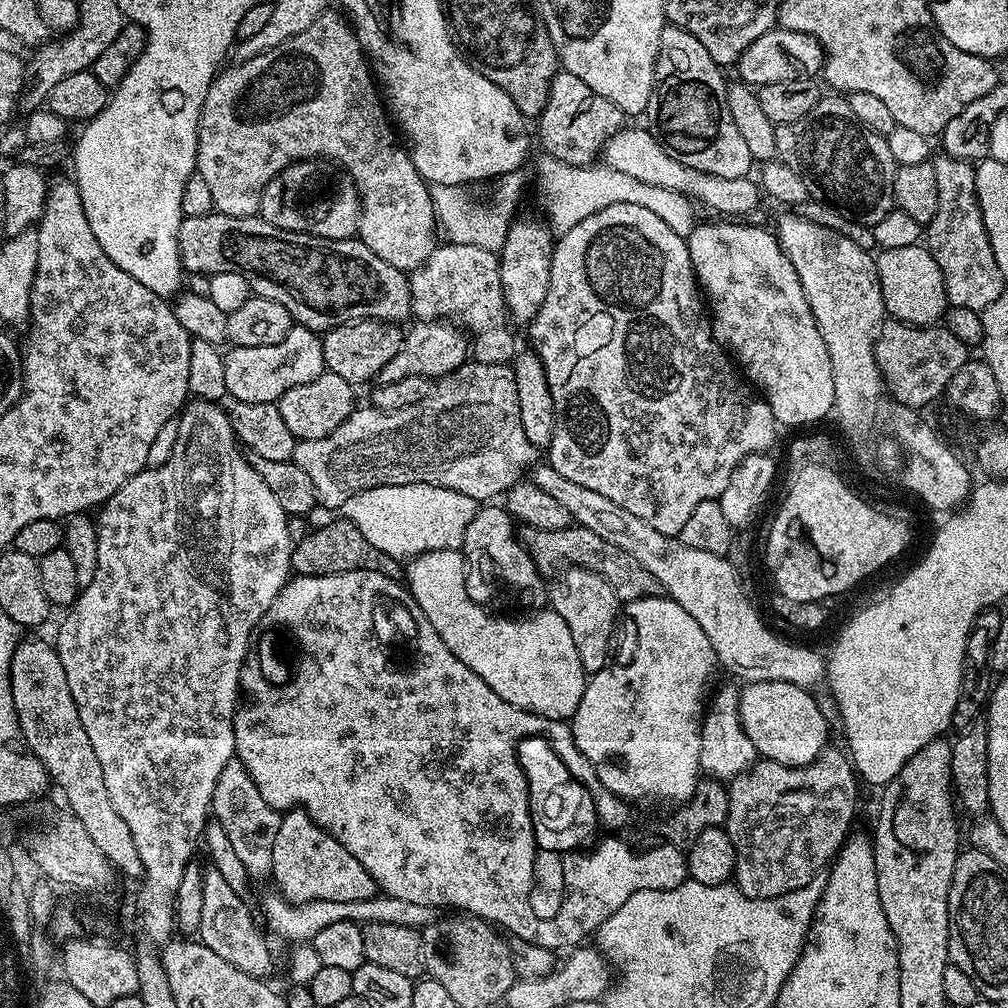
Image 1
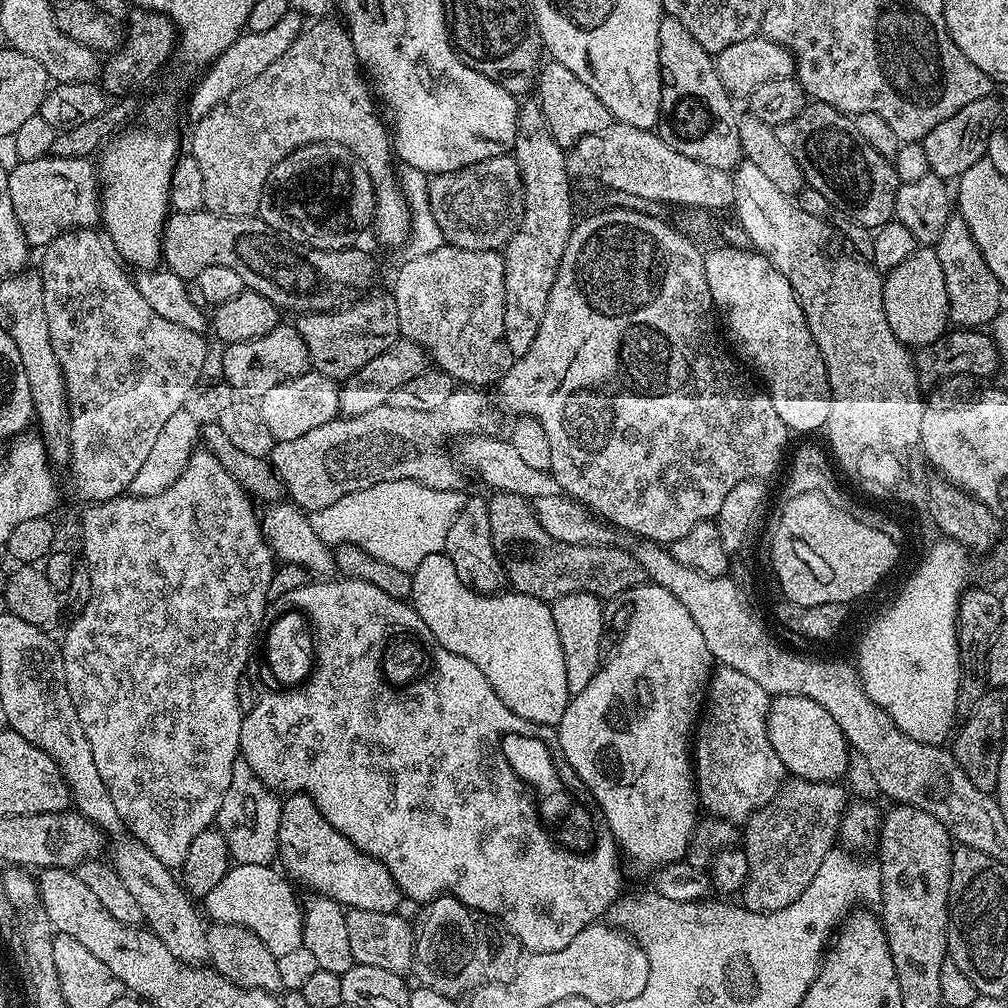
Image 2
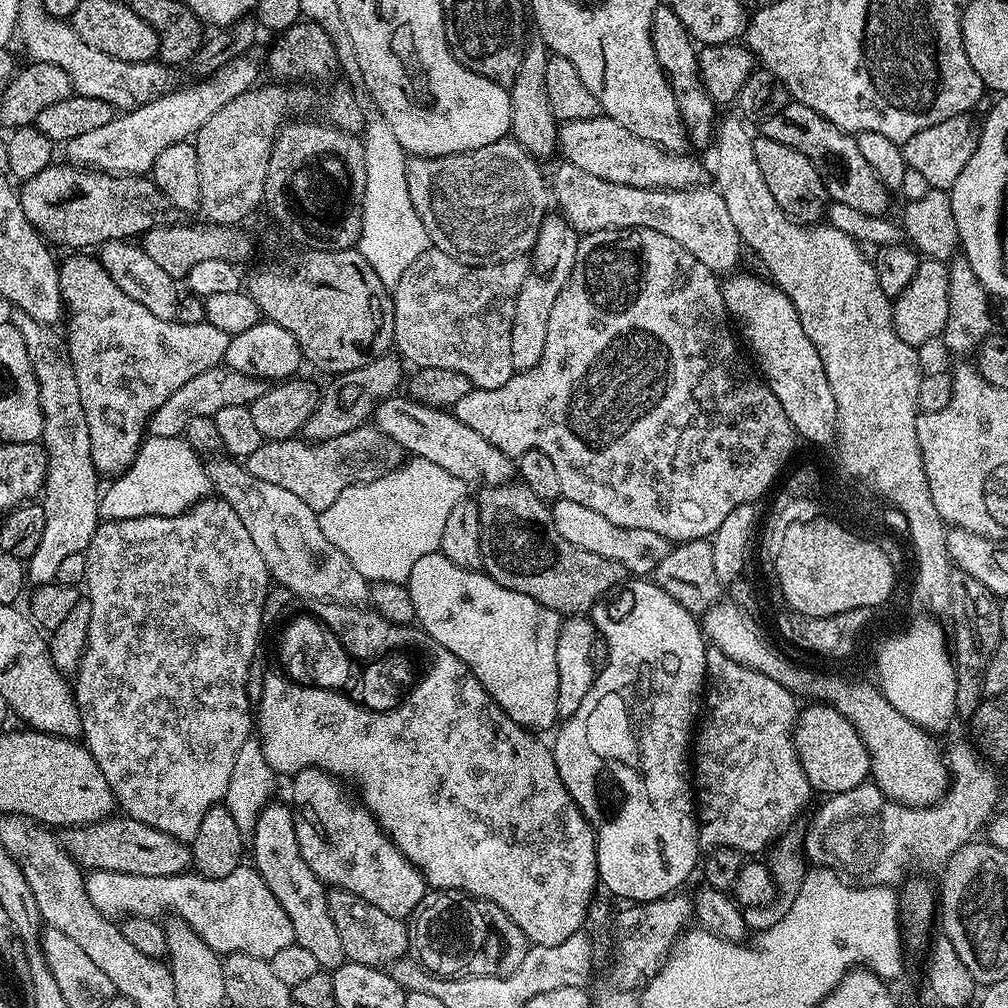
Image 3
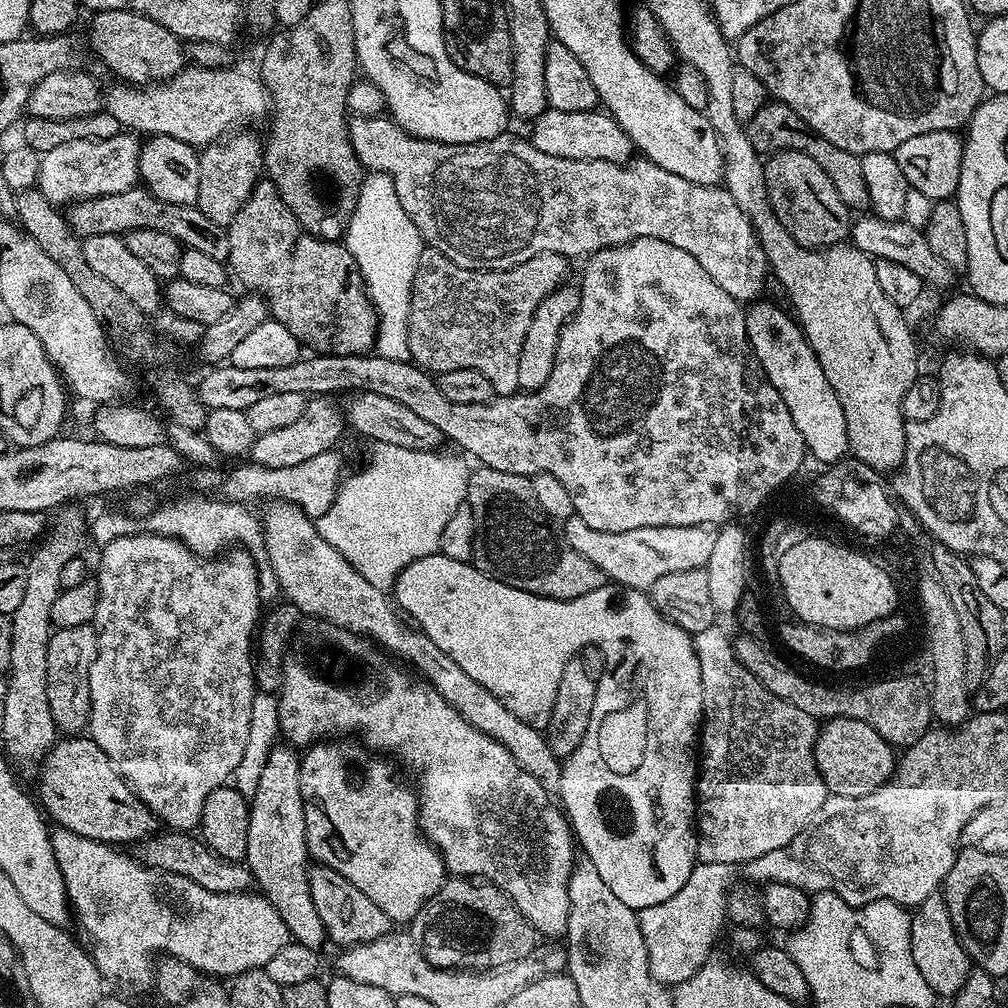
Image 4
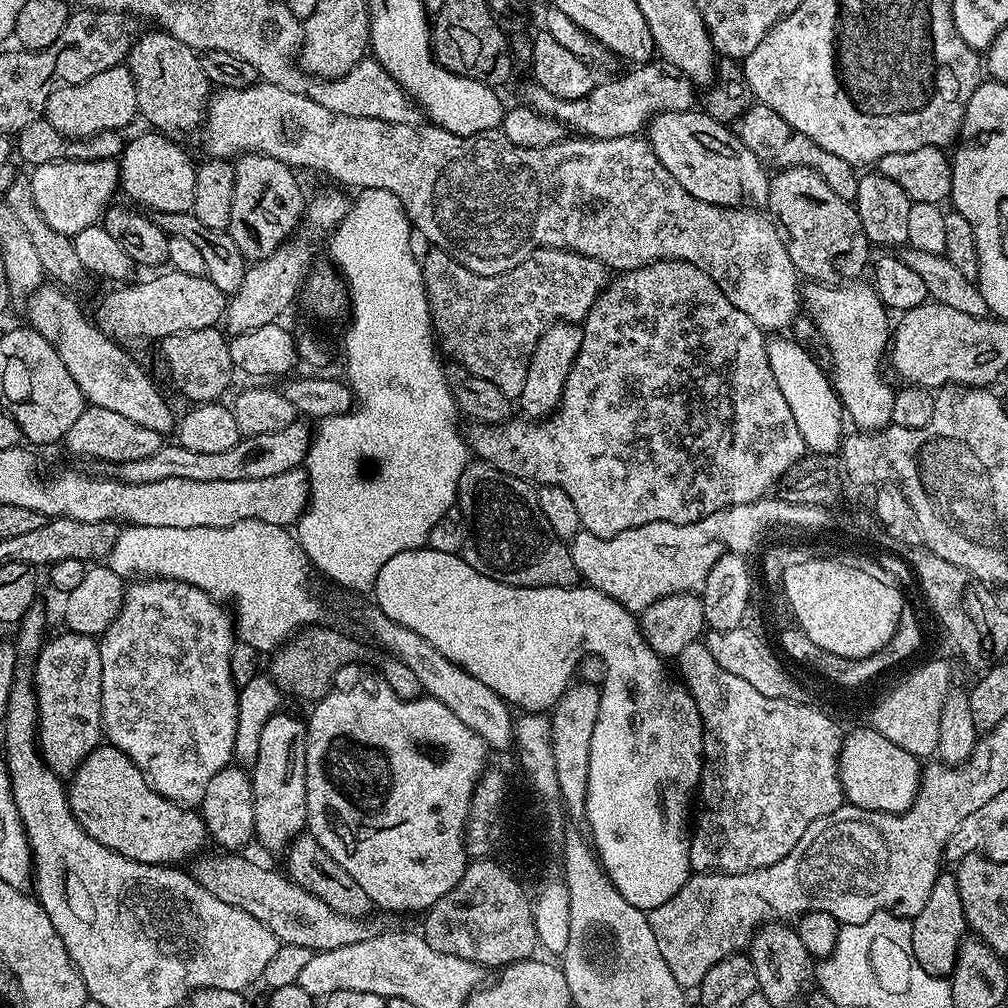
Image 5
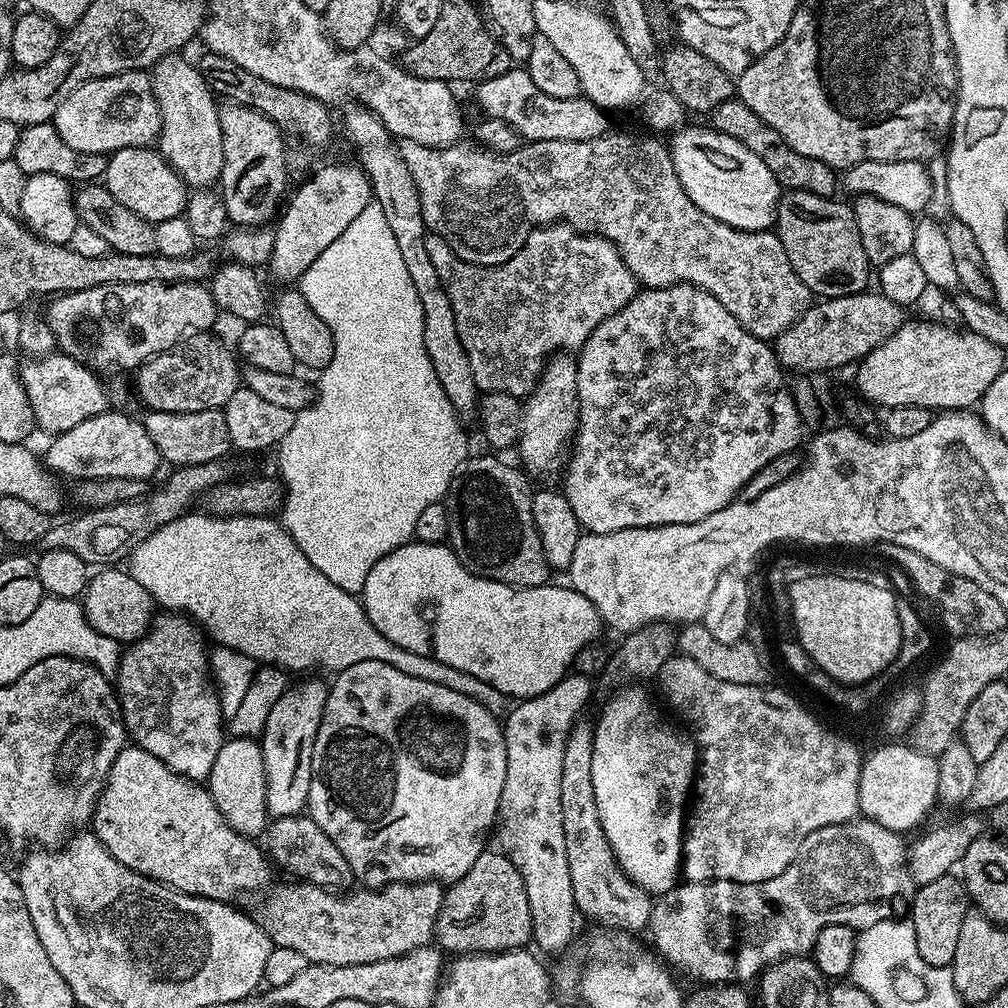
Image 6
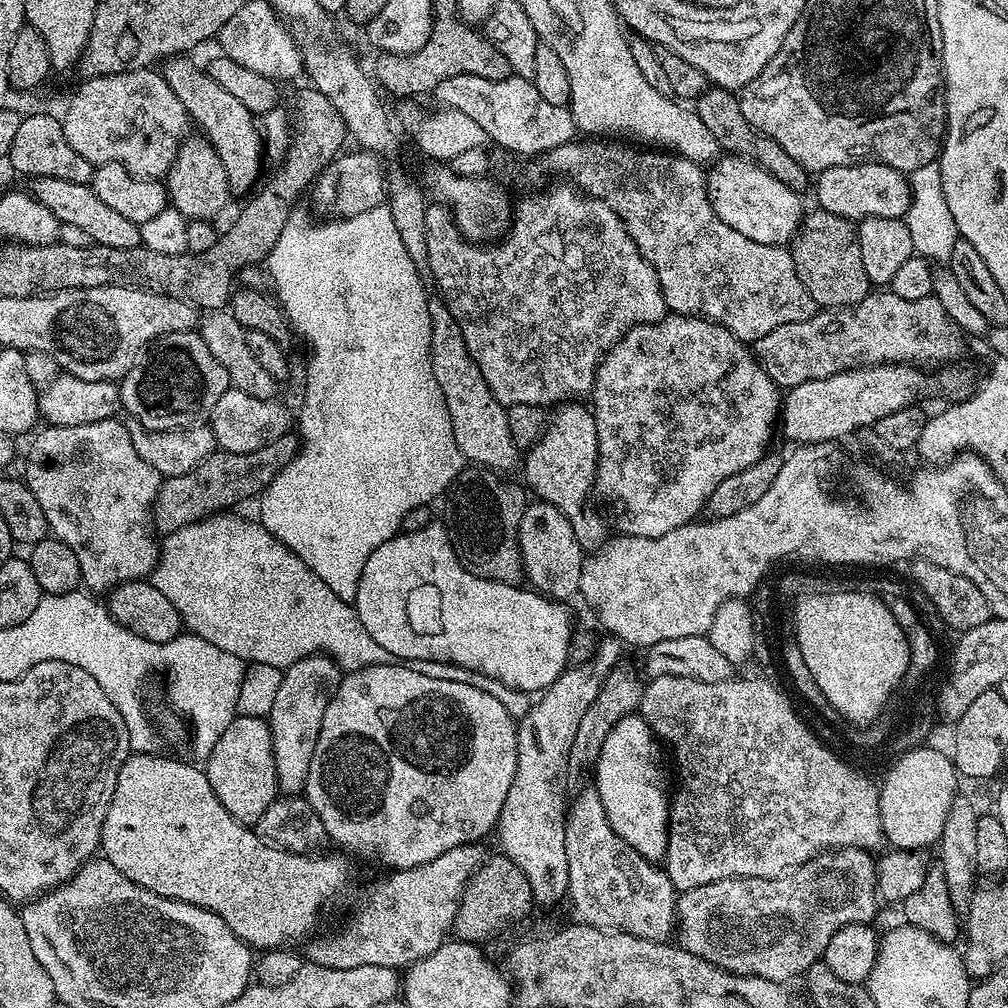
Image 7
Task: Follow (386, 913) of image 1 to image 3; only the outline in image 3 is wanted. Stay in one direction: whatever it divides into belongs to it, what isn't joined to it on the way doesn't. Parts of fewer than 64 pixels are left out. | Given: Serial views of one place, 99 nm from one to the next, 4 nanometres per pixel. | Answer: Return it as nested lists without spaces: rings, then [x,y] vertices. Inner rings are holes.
[[[241,866],[234,870],[234,874],[213,880],[199,874],[150,878],[92,870],[87,873],[84,885],[90,894],[90,902],[98,906],[103,916],[164,918],[175,914],[197,932],[206,946],[221,954],[241,952],[268,960],[278,954],[278,950],[296,942],[294,926],[290,926],[286,910],[282,910],[270,886],[266,886],[252,866]]]

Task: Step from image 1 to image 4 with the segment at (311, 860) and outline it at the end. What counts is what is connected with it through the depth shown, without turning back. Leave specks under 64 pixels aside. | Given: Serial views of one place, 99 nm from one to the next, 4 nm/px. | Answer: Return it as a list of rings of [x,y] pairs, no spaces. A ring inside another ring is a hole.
[[[329,738],[311,745],[300,762],[306,842],[315,863],[338,870],[346,882],[371,898],[386,918],[411,922],[444,885],[446,869],[438,849],[420,831],[420,801],[413,785],[403,784],[387,762],[383,755],[352,738]]]

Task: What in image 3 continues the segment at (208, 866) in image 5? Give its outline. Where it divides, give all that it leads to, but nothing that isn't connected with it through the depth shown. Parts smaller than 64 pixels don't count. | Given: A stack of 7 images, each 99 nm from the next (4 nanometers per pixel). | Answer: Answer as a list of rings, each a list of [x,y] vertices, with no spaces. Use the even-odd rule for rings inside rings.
[[[113,814],[107,820],[85,824],[83,828],[65,828],[62,843],[84,870],[162,878],[185,875],[193,867],[192,849],[185,841],[123,814]]]

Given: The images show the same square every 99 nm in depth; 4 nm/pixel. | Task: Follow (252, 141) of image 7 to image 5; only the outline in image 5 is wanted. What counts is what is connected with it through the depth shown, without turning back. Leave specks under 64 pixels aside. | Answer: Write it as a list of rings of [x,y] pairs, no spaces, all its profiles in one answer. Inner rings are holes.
[[[245,152],[235,157],[232,164],[234,170],[234,198],[230,202],[230,222],[227,233],[234,238],[234,246],[242,250],[245,261],[265,260],[270,252],[280,247],[293,235],[292,232],[306,216],[306,195],[296,181],[297,173],[287,164],[278,162],[278,158],[270,158],[261,152]]]

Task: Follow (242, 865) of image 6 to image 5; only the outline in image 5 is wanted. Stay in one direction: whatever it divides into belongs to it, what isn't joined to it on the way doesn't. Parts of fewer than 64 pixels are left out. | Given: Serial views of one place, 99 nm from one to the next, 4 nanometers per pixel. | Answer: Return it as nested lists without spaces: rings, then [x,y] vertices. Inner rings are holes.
[[[104,742],[95,748],[76,768],[67,785],[68,805],[74,818],[102,846],[143,864],[163,864],[176,866],[185,860],[191,861],[197,854],[205,851],[204,843],[209,843],[208,828],[204,818],[196,810],[185,810],[172,800],[167,800],[162,794],[152,788],[152,782],[145,776],[141,768],[135,764],[122,750]]]

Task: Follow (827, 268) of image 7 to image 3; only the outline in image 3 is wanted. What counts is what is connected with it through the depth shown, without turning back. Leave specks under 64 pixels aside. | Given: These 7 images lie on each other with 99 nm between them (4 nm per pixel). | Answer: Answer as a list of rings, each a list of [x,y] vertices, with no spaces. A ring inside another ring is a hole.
[[[761,135],[753,139],[752,145],[754,159],[758,161],[758,170],[762,170],[762,178],[766,178],[766,187],[770,189],[770,194],[774,194],[774,202],[778,202],[783,212],[802,224],[823,221],[830,203],[828,191],[824,188],[818,170],[814,170],[810,158],[806,158],[806,154],[798,154],[798,150],[790,146],[782,146],[782,142],[774,142]]]

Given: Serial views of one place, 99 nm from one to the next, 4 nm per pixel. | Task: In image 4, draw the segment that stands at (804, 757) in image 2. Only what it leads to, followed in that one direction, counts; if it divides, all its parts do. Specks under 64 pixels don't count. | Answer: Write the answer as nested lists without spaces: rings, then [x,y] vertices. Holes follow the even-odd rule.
[[[858,718],[825,720],[816,733],[816,765],[833,796],[858,798],[881,788],[896,771],[898,756],[892,752],[893,745]]]

